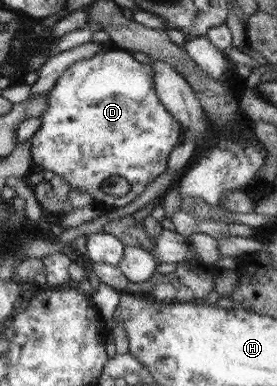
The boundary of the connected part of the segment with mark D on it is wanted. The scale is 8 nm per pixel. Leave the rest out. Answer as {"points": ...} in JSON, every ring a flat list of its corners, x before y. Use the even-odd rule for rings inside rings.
{"points":[[123,49,76,61,48,91,48,106,39,118,41,126,30,141,33,165,61,175,70,189,87,191,96,204,118,208,134,202,156,177,165,173,171,152,183,142,181,124,157,97,153,74,151,65,135,60,133,53],[114,175,124,177,131,186,124,197,113,197,102,190,104,181]]}

